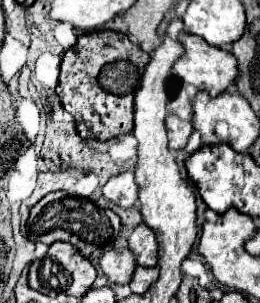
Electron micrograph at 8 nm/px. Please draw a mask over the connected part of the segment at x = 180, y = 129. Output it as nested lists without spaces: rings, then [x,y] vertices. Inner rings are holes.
[[[174,114],[166,116],[166,132],[168,132],[168,148],[170,150],[180,150],[186,146],[188,136],[192,132],[192,122],[190,120],[180,120]]]

